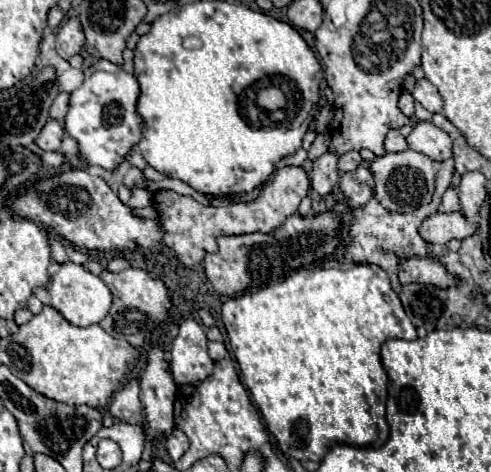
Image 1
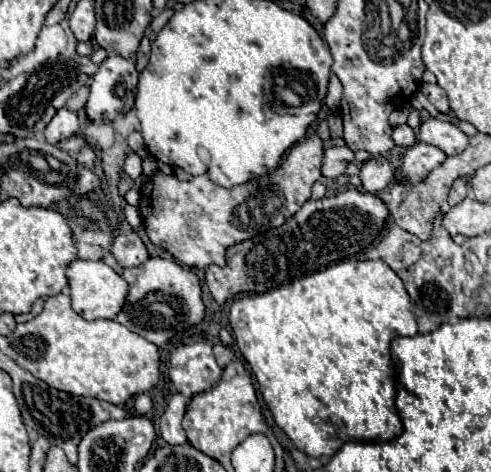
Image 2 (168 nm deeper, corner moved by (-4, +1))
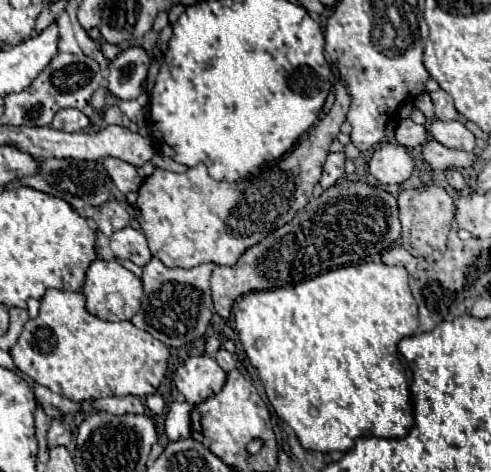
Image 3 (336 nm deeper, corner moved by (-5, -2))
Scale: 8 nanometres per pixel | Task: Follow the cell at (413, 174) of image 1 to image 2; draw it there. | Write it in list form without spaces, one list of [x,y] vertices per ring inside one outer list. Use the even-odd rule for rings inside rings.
[[[416,142],[402,156],[402,172],[406,174],[404,182],[412,182],[412,184],[420,182],[422,178],[426,178],[430,170],[440,166],[444,160],[446,160],[446,154],[440,148],[432,144]]]

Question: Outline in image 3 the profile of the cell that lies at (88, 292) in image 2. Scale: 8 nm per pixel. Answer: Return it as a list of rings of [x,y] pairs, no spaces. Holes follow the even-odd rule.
[[[95,259],[85,275],[85,283],[81,293],[85,295],[85,307],[91,315],[105,321],[127,321],[139,311],[143,283],[131,271],[127,271],[119,261],[101,261]]]

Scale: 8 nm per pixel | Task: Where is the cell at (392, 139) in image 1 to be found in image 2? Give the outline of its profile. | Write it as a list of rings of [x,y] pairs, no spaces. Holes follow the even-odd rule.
[[[408,124],[396,126],[392,138],[394,138],[394,142],[396,142],[398,146],[414,146],[414,144],[416,144],[416,132],[414,132]]]

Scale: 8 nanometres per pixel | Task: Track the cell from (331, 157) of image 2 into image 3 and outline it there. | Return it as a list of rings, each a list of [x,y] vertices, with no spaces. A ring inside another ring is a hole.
[[[329,153],[327,161],[323,165],[323,177],[321,177],[321,187],[329,189],[337,183],[339,177],[345,173],[345,153]]]

